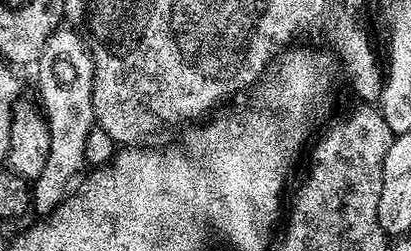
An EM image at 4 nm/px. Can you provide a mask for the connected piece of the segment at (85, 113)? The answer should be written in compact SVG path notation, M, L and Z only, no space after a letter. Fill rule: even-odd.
M60 27L53 31L37 62L39 89L45 107L45 120L49 126L51 149L47 164L32 182L30 202L36 214L49 214L65 199L79 171L86 166L83 148L87 133L96 124L94 117L94 61L88 42L74 28Z

